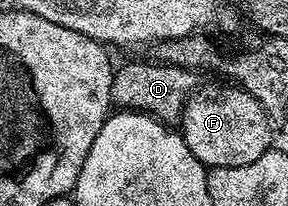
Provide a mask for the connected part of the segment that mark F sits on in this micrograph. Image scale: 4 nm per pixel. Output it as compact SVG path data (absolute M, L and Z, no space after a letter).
M237 85L218 87L215 91L191 94L182 110L180 134L196 157L207 169L211 167L235 167L252 165L256 157L271 150L272 124L266 110L246 91Z

